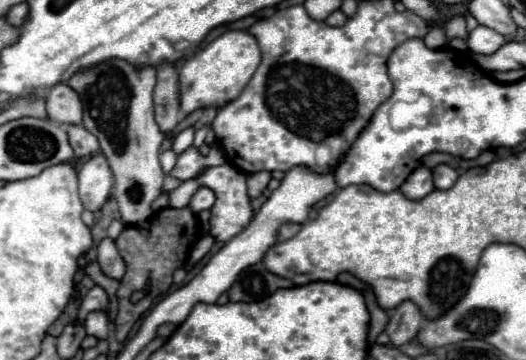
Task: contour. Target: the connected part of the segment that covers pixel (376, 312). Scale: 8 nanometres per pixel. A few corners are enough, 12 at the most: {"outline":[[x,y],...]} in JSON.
{"outline":[[341,273],[339,283],[363,293],[371,313],[369,343],[385,331],[387,311],[379,307],[373,289],[351,273]]}

